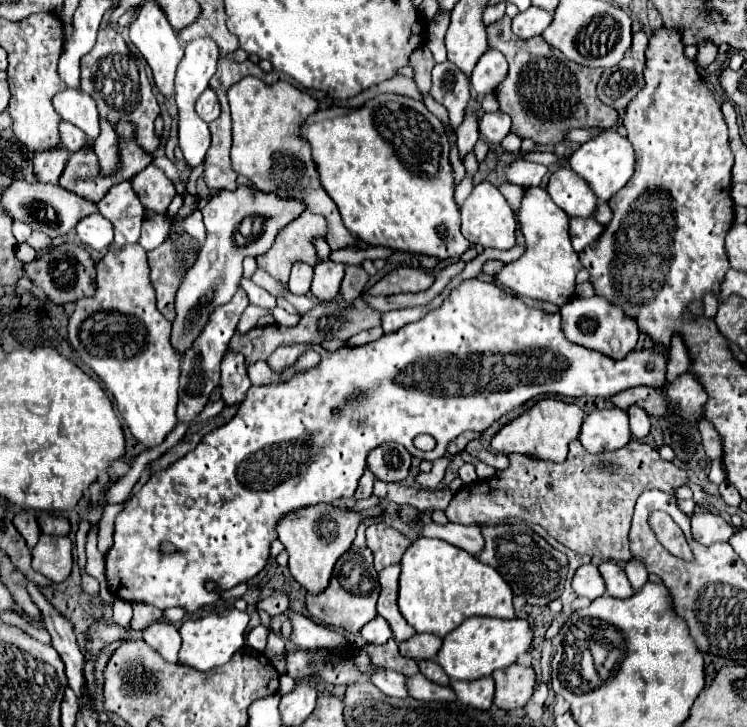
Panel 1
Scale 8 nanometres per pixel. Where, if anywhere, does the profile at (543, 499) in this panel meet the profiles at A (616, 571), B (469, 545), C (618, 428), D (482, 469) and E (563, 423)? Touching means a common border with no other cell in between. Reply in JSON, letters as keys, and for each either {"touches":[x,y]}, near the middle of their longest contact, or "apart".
{"A":{"touches":[613,561]},"B":{"touches":[465,524]},"C":{"touches":[603,450]},"D":{"touches":[488,477]},"E":{"touches":[544,459]}}

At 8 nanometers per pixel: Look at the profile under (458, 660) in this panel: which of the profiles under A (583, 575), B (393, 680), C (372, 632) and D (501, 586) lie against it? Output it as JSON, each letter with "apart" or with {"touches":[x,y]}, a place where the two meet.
{"A":"apart","B":"apart","C":"apart","D":{"touches":[478,615]}}

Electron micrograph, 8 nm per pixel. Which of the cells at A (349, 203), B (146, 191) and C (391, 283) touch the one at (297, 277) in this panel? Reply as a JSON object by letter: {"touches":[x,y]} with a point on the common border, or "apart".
{"A":"apart","B":"apart","C":"apart"}

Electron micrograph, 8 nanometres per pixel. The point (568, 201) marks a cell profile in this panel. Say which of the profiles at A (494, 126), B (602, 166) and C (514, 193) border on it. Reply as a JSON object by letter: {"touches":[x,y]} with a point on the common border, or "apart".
{"A":"apart","B":{"touches":[585,181]},"C":"apart"}

